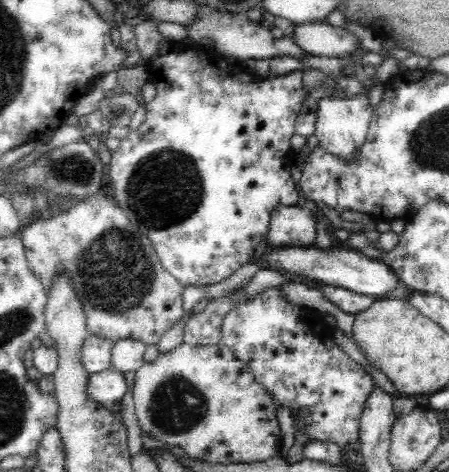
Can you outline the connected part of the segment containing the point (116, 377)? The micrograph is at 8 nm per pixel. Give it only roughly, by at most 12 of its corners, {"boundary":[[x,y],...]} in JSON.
{"boundary":[[113,368],[90,374],[88,398],[106,408],[127,390]]}

